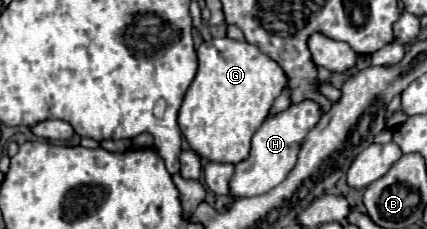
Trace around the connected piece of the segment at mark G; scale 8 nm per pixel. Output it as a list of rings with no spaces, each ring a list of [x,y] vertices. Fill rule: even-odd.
[[[210,39],[196,49],[196,55],[198,73],[178,111],[180,133],[198,157],[236,165],[248,157],[250,139],[268,117],[274,99],[282,93],[286,75],[276,61],[246,41]]]

